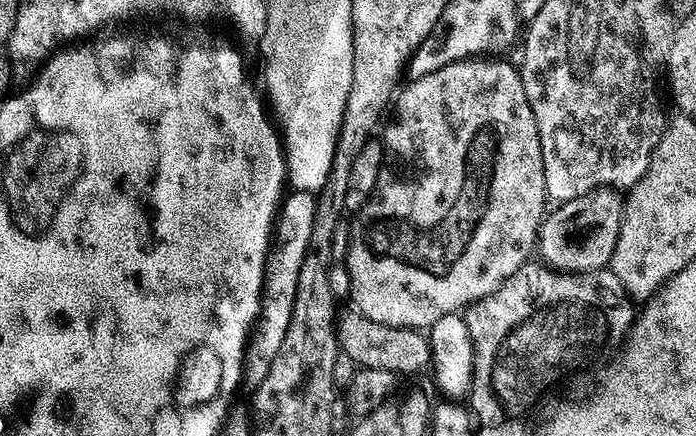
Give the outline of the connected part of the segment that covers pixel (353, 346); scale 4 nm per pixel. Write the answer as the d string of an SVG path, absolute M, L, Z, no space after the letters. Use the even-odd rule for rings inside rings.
M359 314L341 315L338 320L339 351L350 354L361 369L381 368L395 374L420 372L432 361L432 346L423 331L414 328L391 328L368 320Z

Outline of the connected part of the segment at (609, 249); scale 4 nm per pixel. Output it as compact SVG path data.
M605 186L573 200L565 200L545 215L538 233L538 256L547 267L561 272L596 272L612 263L624 217L624 200L615 187Z

